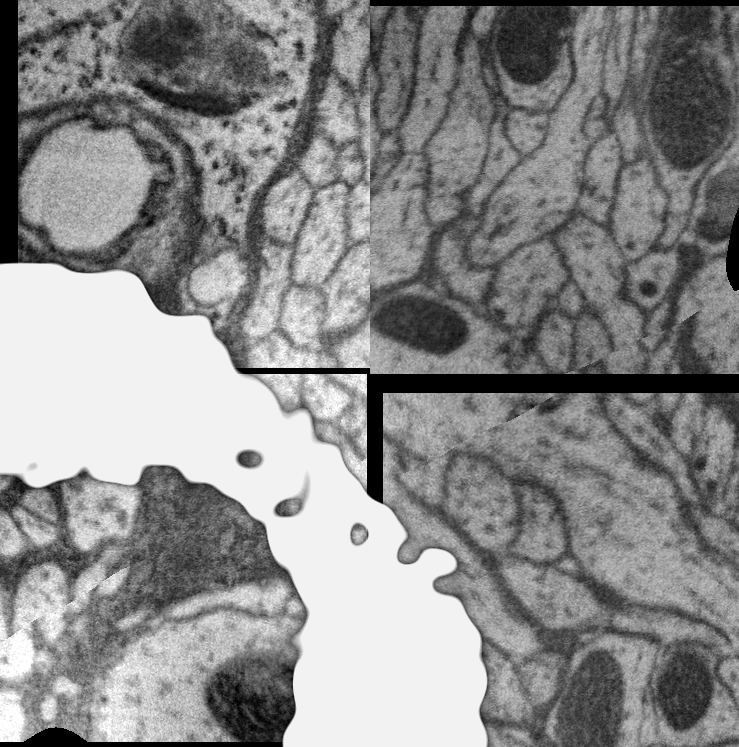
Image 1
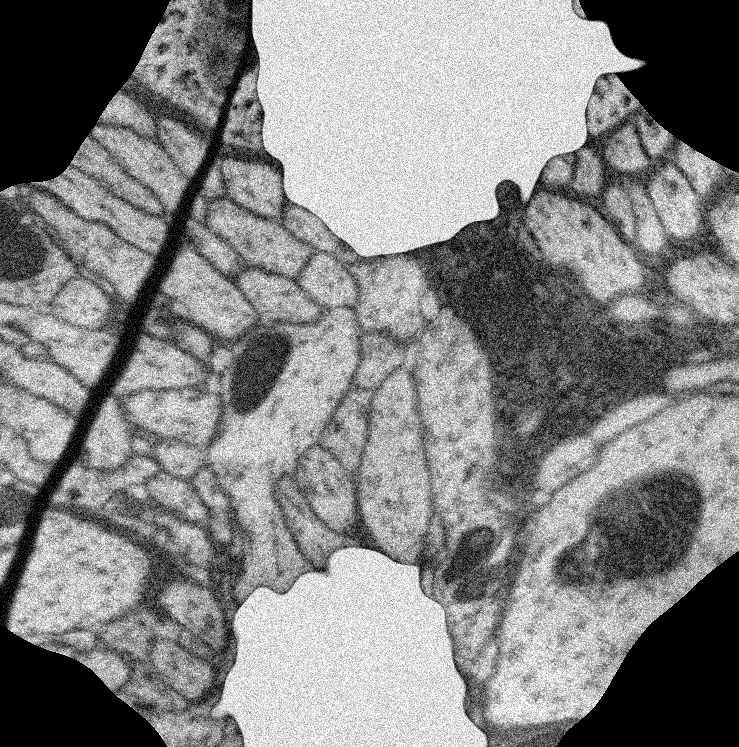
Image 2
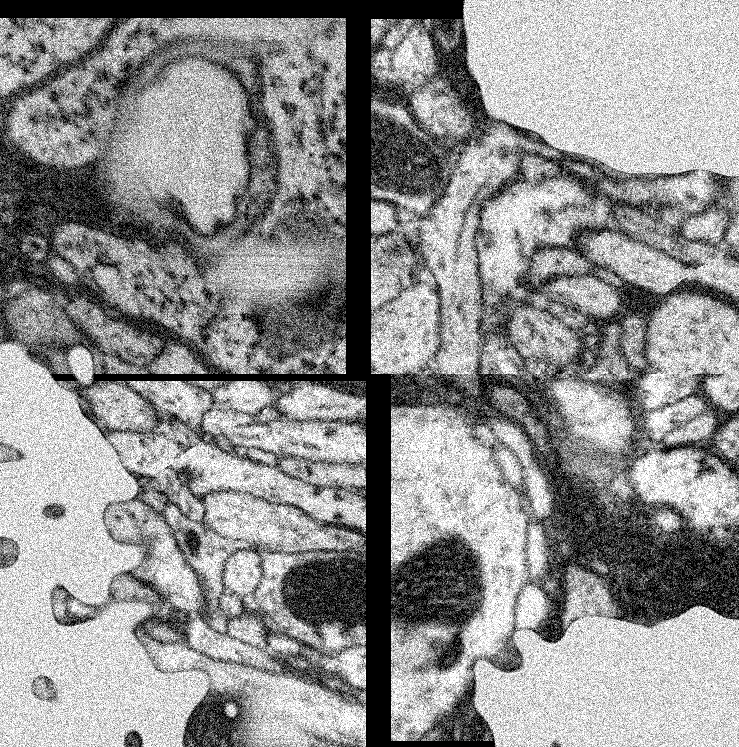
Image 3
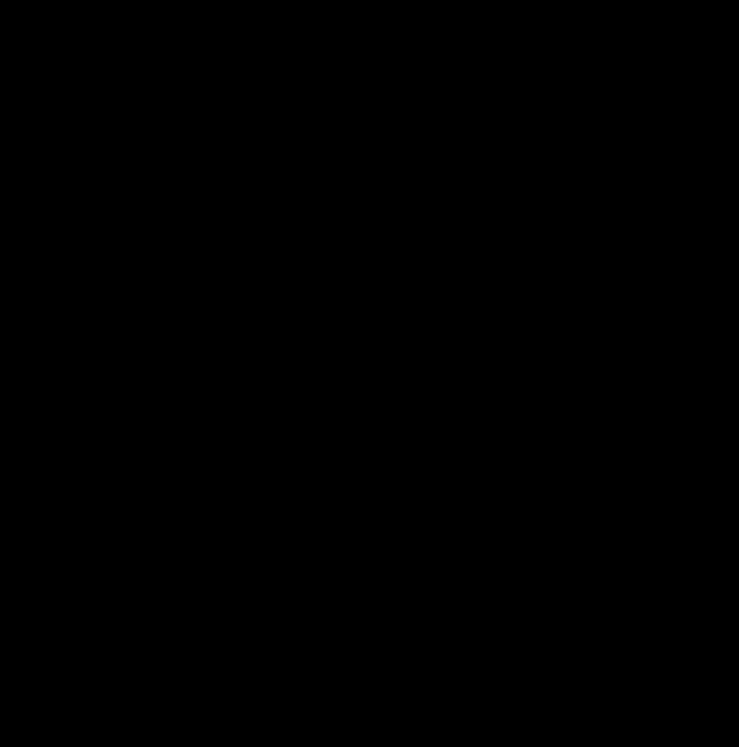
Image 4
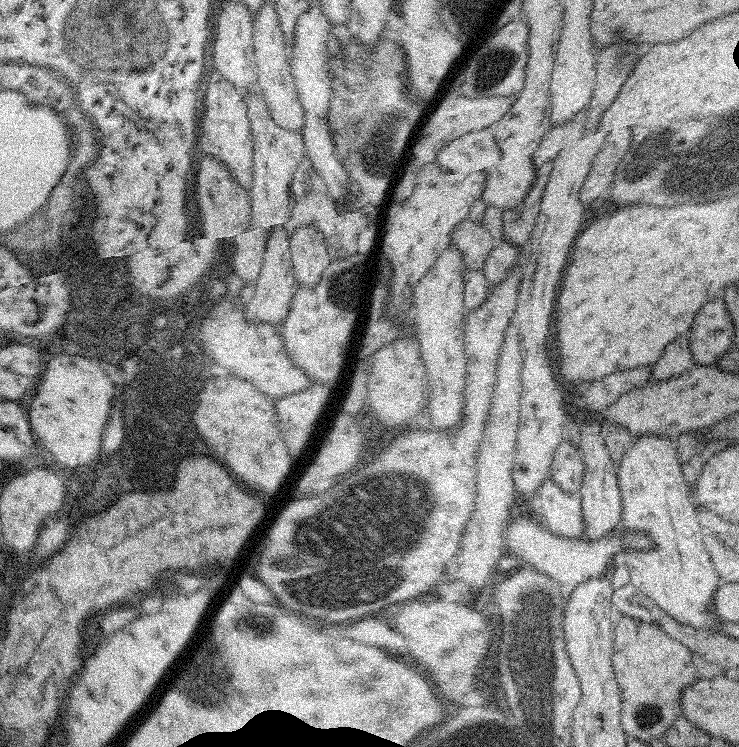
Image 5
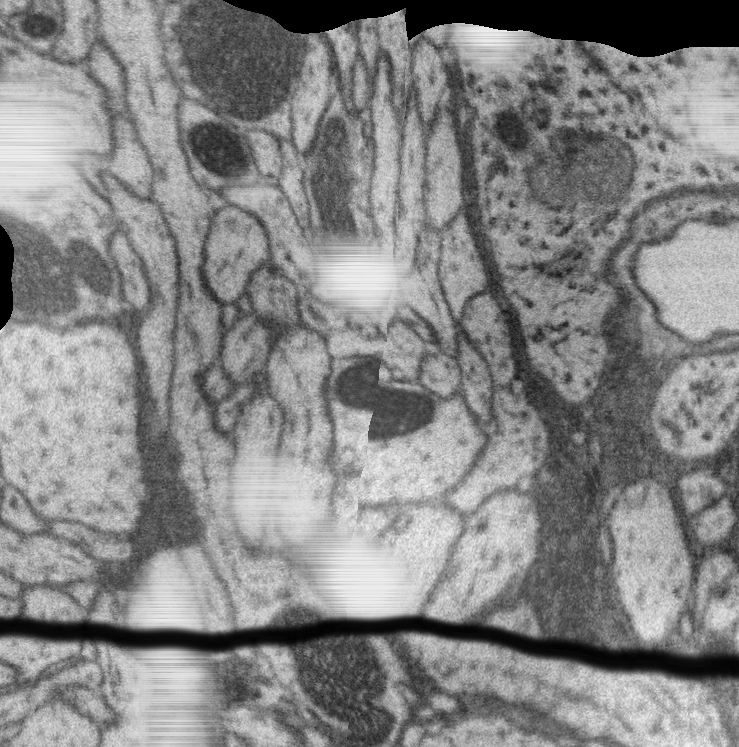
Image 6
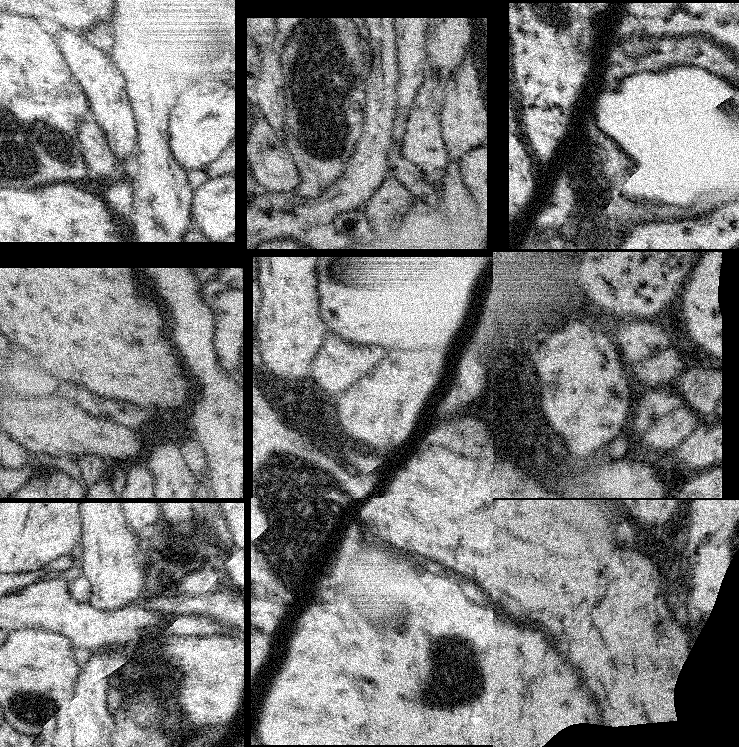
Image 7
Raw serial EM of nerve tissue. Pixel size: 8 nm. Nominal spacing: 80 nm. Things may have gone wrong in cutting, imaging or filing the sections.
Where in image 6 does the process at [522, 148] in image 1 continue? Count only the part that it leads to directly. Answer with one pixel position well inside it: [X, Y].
[264, 147]

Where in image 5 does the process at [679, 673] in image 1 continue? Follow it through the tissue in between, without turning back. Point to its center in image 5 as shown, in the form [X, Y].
[651, 667]

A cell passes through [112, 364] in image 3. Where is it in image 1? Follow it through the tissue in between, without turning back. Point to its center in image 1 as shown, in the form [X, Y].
[319, 249]

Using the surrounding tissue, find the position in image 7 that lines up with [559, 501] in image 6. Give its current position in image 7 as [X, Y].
[492, 350]

